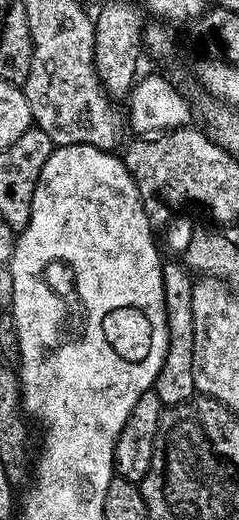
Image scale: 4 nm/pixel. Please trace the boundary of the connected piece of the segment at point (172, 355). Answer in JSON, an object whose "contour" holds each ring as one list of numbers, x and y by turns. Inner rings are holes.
{"contour":[[185,261,162,263,162,283,164,284,164,304,166,305,166,327,168,328,168,348,164,364,156,376,153,389,160,396,163,407,182,405,195,397,196,376,192,376,194,359,194,321,192,320,192,292,196,278]]}

